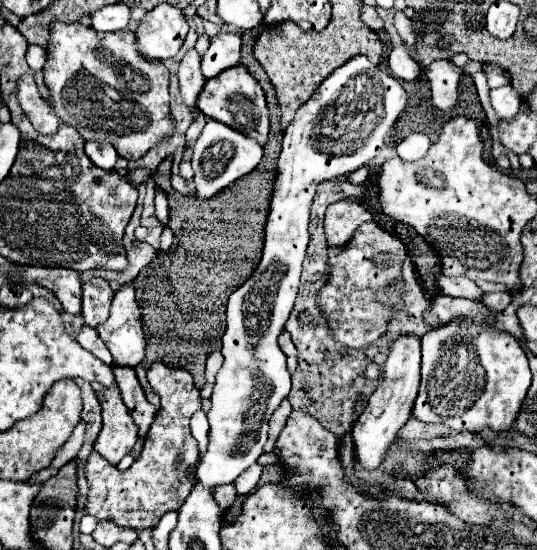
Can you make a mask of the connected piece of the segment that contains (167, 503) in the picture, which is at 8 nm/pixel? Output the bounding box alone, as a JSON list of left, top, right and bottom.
[84,362,200,528]

